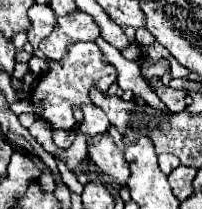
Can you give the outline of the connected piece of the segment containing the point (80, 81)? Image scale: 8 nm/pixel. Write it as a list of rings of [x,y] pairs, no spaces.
[[[77,42],[67,48],[67,54],[59,60],[47,60],[49,72],[39,78],[39,86],[31,92],[31,102],[43,110],[43,120],[47,120],[53,128],[71,130],[75,126],[73,106],[89,104],[89,88],[99,86],[99,90],[107,92],[111,84],[117,80],[117,70],[111,64],[103,62],[103,54],[95,42]]]

